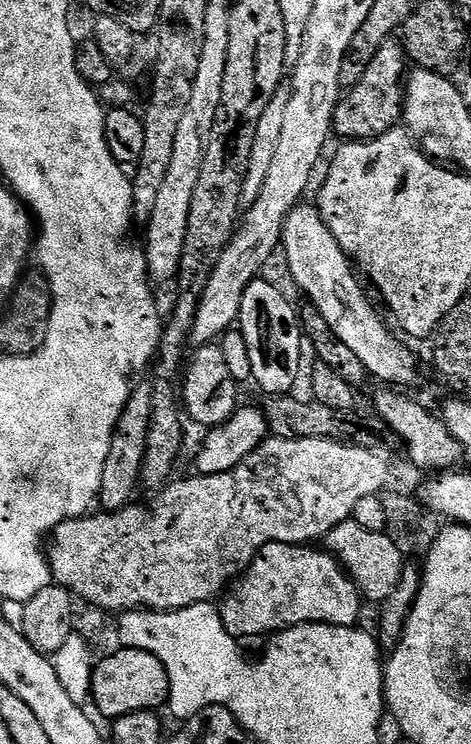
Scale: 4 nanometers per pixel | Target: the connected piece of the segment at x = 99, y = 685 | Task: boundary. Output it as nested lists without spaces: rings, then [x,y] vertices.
[[[117,647],[104,661],[95,665],[92,678],[91,703],[104,716],[117,718],[134,711],[159,709],[168,698],[167,670],[152,653],[146,650]]]

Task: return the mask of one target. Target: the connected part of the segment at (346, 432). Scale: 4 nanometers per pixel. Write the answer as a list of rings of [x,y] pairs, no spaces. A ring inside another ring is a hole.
[[[276,394],[265,405],[262,411],[266,416],[269,433],[282,439],[318,439],[329,438],[343,442],[355,442],[358,446],[375,447],[377,440],[386,432],[383,420],[376,416],[362,418],[355,409],[331,409],[325,401],[306,402],[294,398],[292,394]]]

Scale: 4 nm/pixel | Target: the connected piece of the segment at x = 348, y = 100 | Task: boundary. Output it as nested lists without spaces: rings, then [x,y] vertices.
[[[390,38],[372,56],[362,78],[341,95],[340,105],[334,110],[332,127],[335,135],[348,142],[376,140],[401,123],[404,114],[406,77],[410,61],[399,39]]]

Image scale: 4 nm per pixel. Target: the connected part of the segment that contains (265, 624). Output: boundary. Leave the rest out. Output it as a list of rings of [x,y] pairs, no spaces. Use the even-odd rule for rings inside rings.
[[[266,545],[247,571],[227,589],[224,604],[219,605],[226,630],[236,638],[243,638],[260,636],[263,632],[275,634],[299,624],[357,627],[361,623],[360,587],[345,572],[343,563],[331,551],[328,552],[319,552],[316,546]]]

